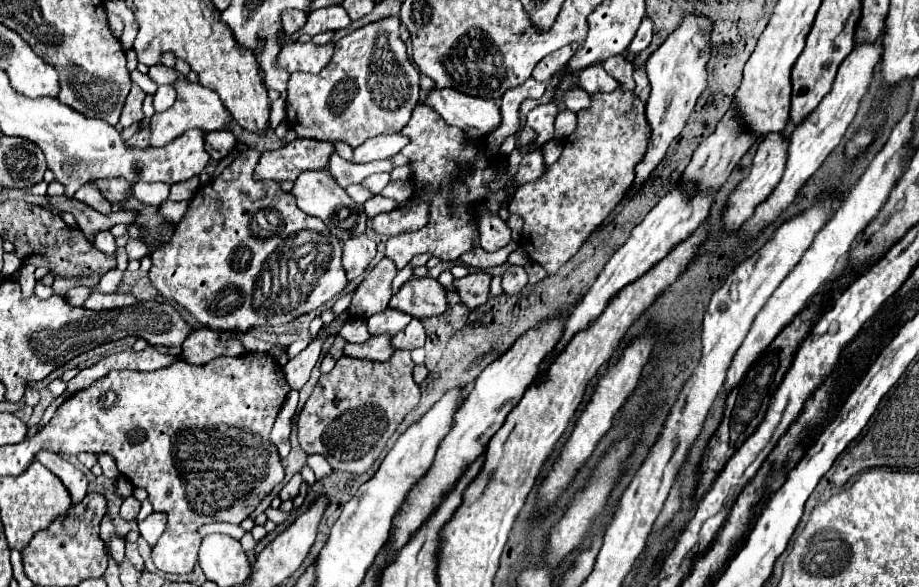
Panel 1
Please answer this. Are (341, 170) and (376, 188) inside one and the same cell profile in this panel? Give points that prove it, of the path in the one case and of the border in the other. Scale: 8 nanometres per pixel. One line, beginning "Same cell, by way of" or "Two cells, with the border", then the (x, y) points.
Two cells, with the border (361, 184), (364, 179), (368, 178), (373, 174), (389, 172)

